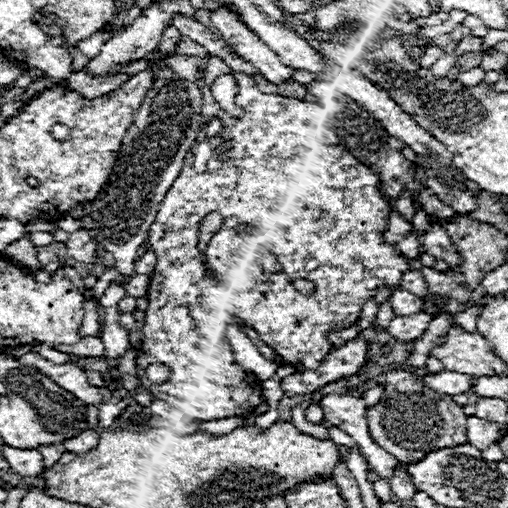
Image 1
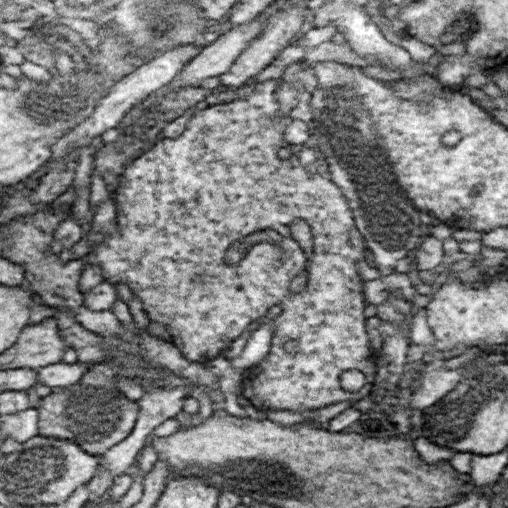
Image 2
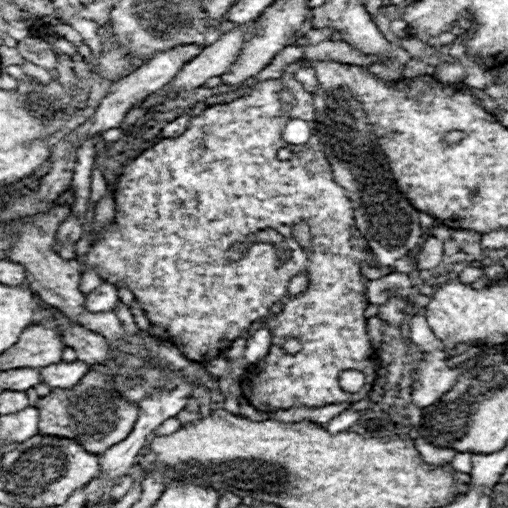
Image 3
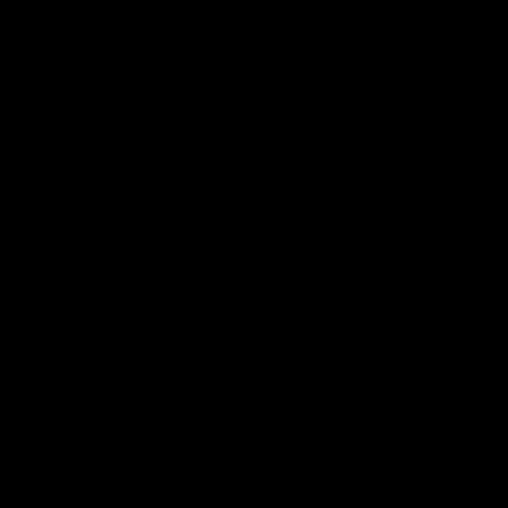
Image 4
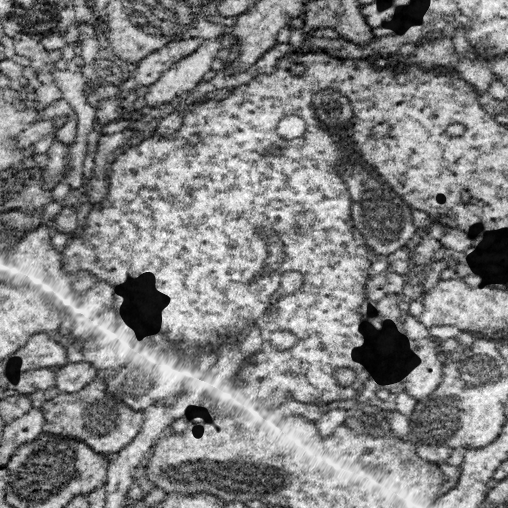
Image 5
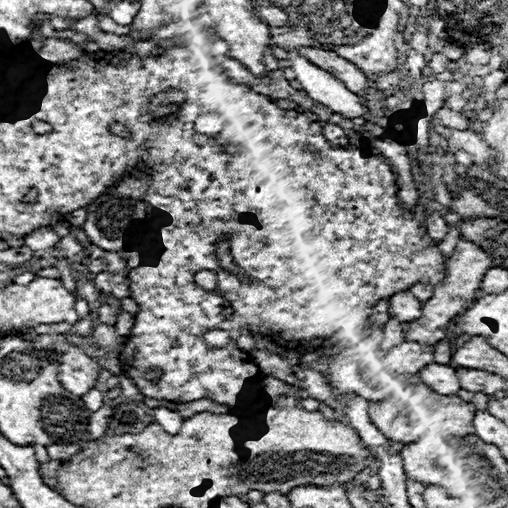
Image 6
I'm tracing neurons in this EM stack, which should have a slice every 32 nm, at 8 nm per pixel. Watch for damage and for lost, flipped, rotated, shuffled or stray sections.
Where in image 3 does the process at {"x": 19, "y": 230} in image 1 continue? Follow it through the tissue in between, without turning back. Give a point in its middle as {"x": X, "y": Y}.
{"x": 500, "y": 239}

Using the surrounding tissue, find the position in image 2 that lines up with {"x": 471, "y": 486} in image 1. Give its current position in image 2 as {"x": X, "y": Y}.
{"x": 33, "y": 479}

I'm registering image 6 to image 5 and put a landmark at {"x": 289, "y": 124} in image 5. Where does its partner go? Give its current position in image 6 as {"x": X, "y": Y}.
{"x": 210, "y": 121}

